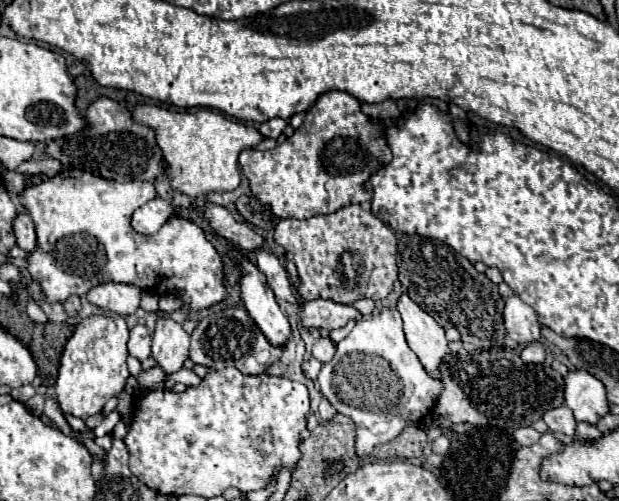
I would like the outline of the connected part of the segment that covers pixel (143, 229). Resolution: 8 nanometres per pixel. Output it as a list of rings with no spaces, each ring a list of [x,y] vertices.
[[[153,199],[133,213],[131,227],[141,235],[153,235],[173,215],[173,207],[165,199]]]

